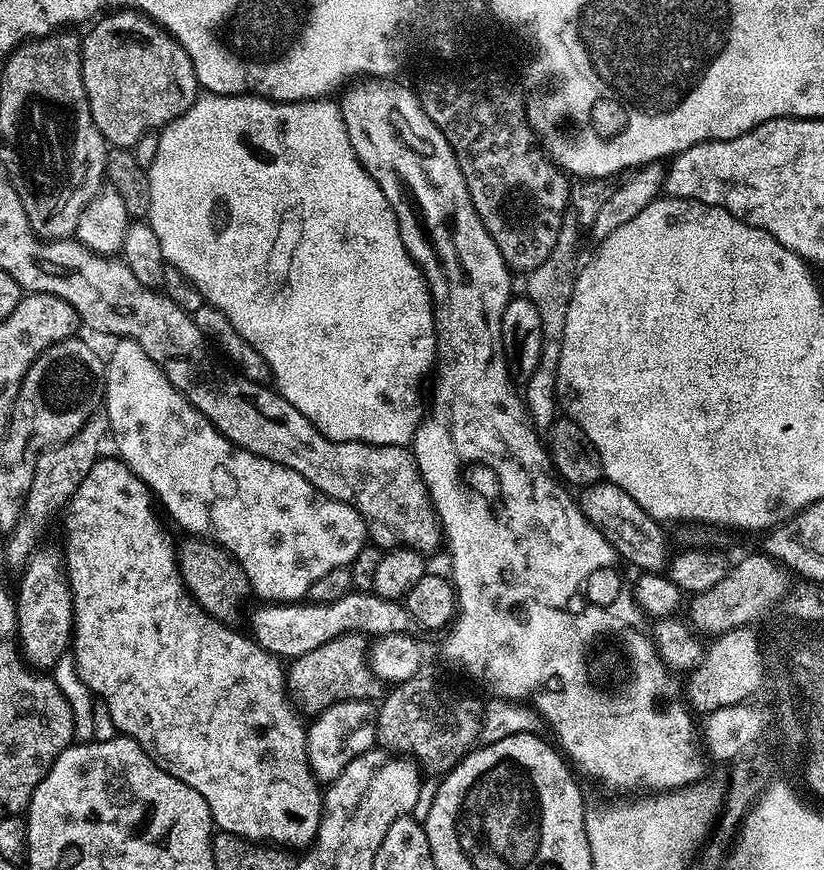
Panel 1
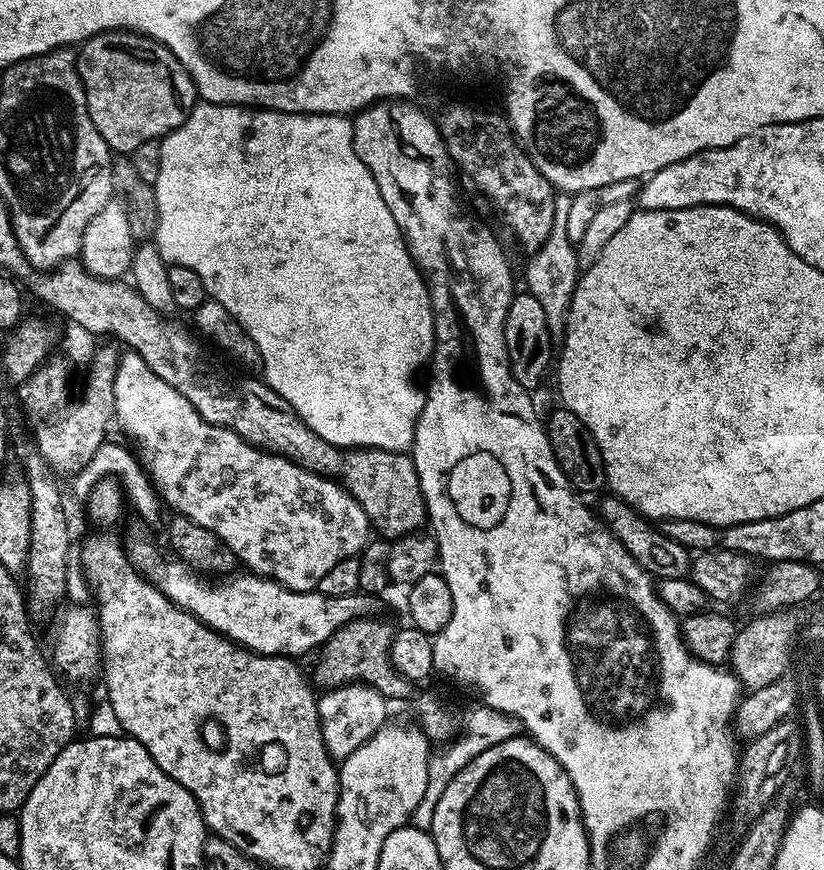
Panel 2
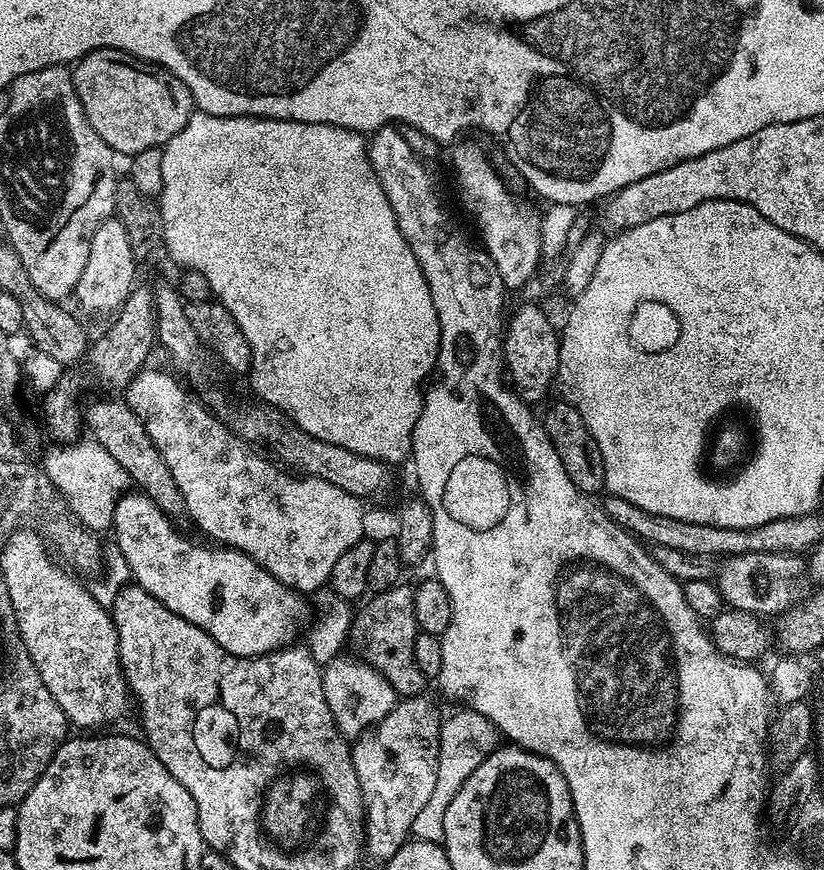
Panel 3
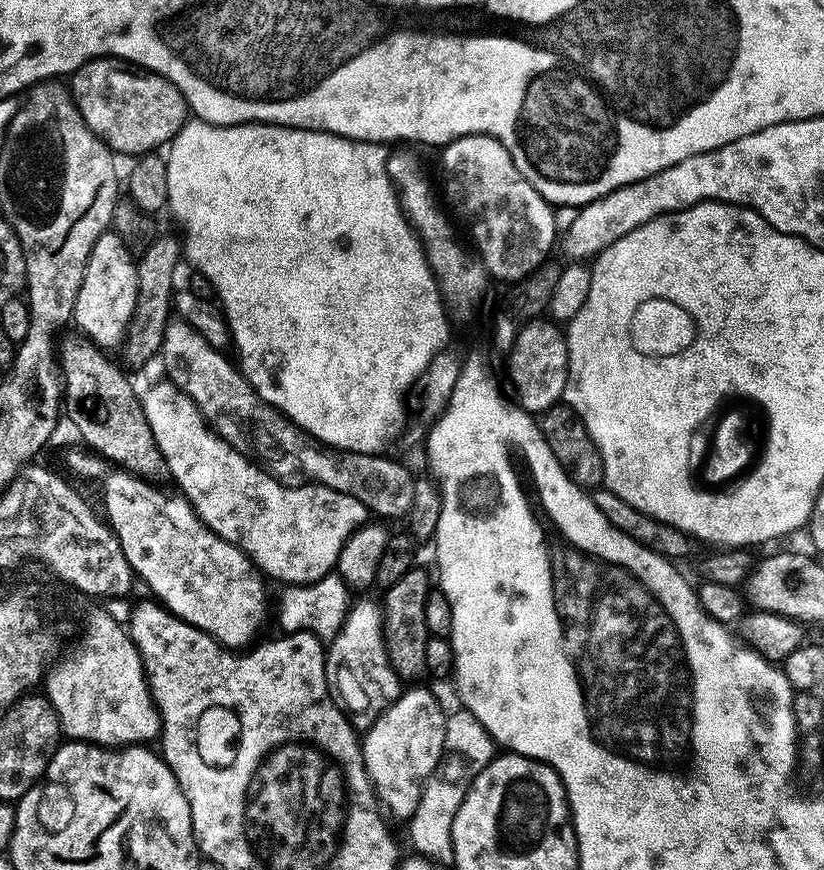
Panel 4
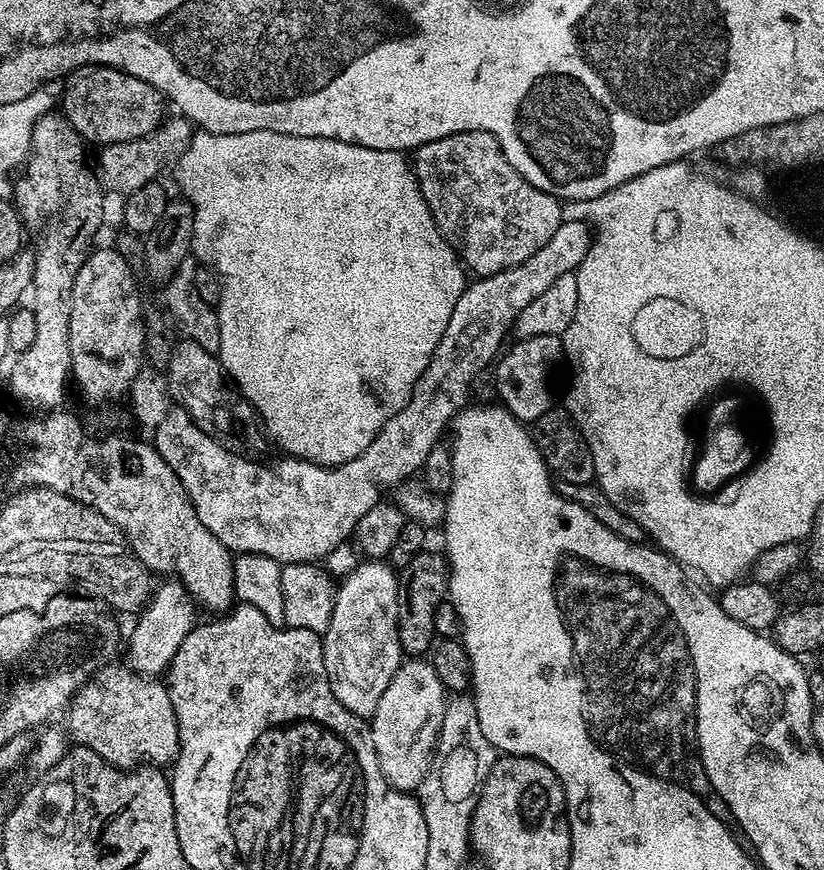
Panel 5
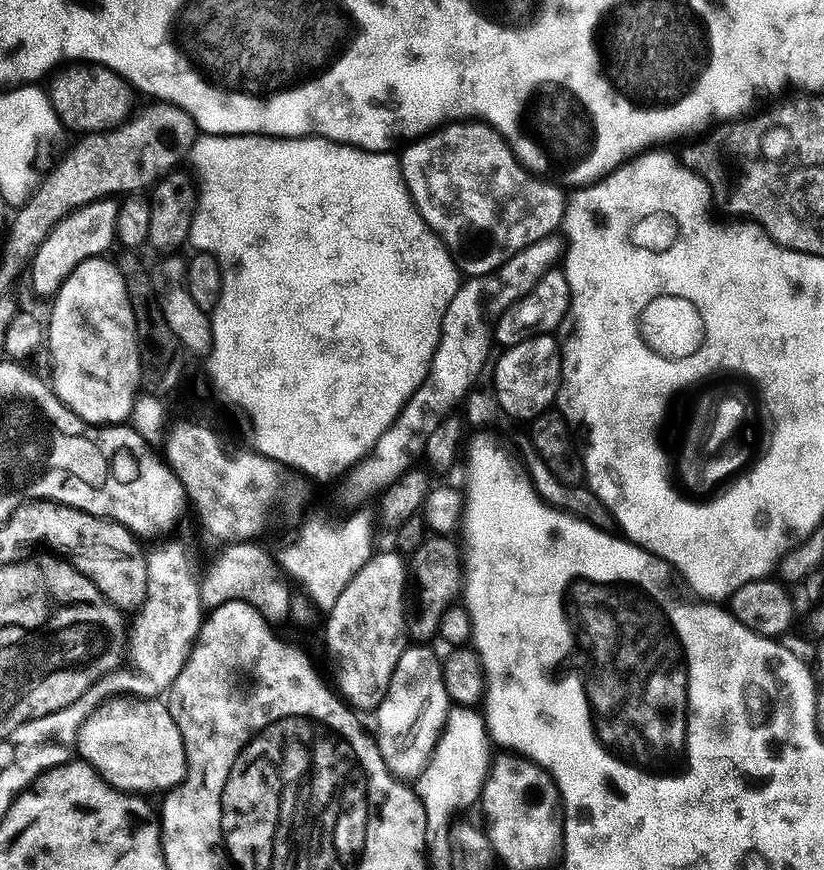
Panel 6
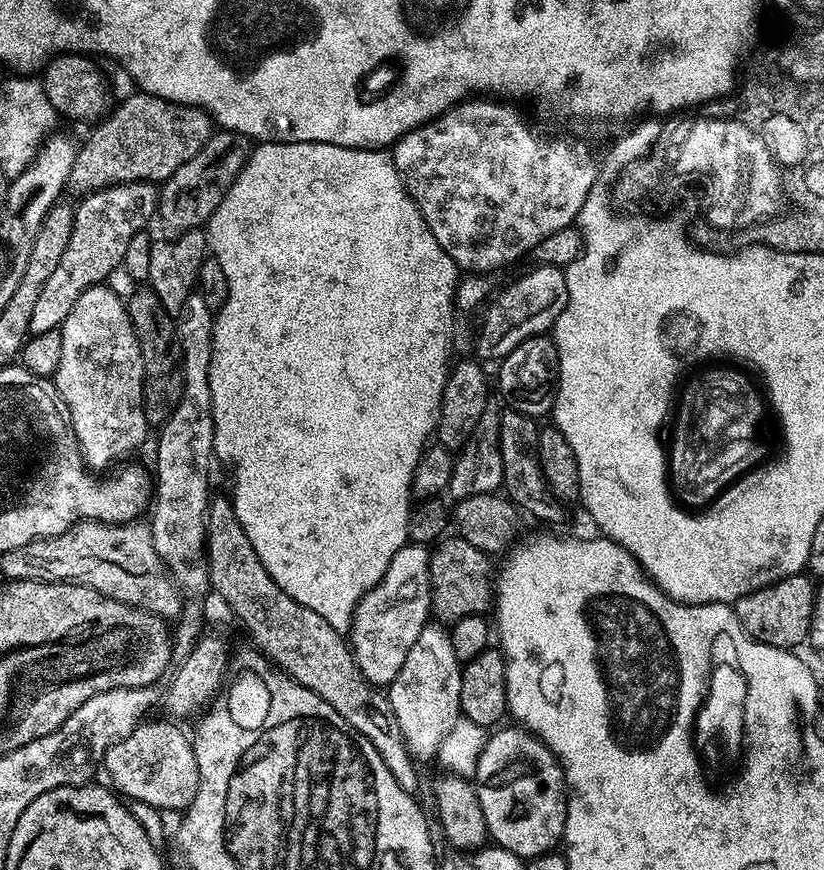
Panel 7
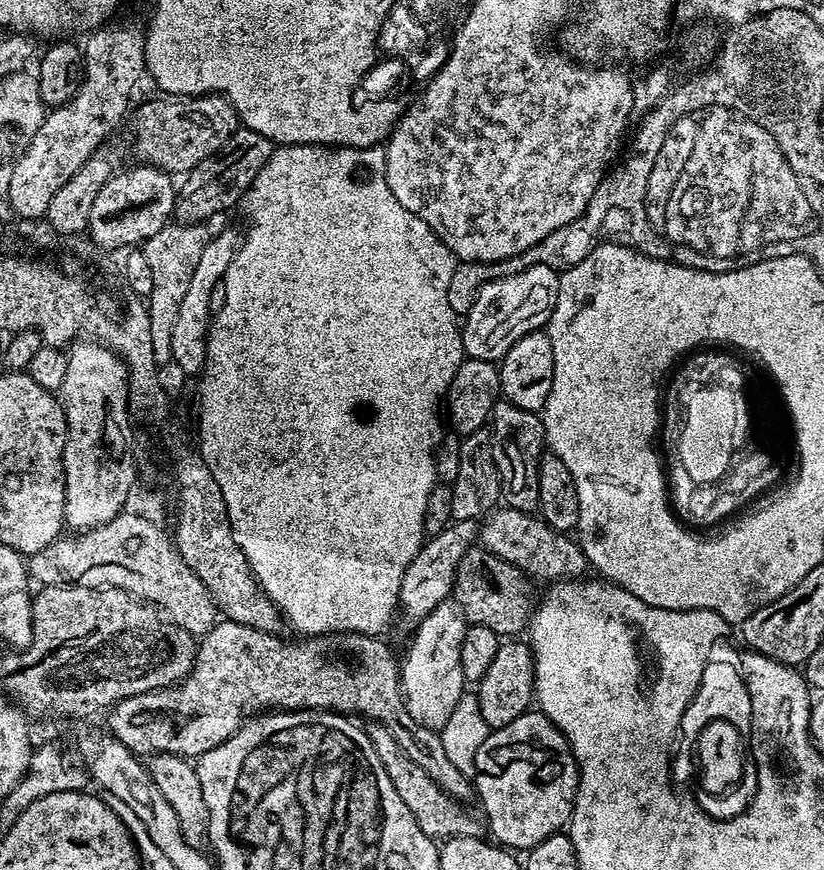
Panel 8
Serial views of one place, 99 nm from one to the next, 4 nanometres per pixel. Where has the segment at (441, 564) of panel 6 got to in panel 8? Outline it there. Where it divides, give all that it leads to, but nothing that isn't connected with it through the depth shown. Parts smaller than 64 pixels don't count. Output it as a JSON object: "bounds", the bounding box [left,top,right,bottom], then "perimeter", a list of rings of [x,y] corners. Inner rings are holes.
{"bounds":[454,546,534,638],"perimeter":[[[473,546],[466,550],[462,556],[462,562],[458,564],[456,571],[456,582],[454,585],[454,599],[462,611],[464,619],[469,624],[481,624],[490,626],[497,636],[501,638],[516,638],[527,629],[528,621],[532,619],[534,611],[534,600],[532,604],[533,581],[520,568],[515,568],[510,562],[490,554],[485,548]]]}

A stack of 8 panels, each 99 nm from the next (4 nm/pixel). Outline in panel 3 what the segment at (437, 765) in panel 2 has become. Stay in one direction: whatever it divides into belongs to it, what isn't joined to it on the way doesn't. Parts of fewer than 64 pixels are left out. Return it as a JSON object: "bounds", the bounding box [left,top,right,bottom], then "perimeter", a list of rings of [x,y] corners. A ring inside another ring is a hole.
{"bounds":[411,706,501,844],"perimeter":[[[467,706],[461,709],[461,712],[454,713],[449,720],[445,719],[441,723],[434,790],[430,793],[426,806],[422,806],[418,818],[414,818],[411,835],[415,839],[435,844],[443,841],[442,818],[446,814],[446,806],[454,802],[454,794],[462,790],[462,782],[466,782],[466,778],[470,778],[470,774],[474,774],[474,770],[478,770],[478,766],[482,766],[482,762],[489,754],[495,752],[501,743],[501,733],[497,732],[495,726],[482,713]]]}

